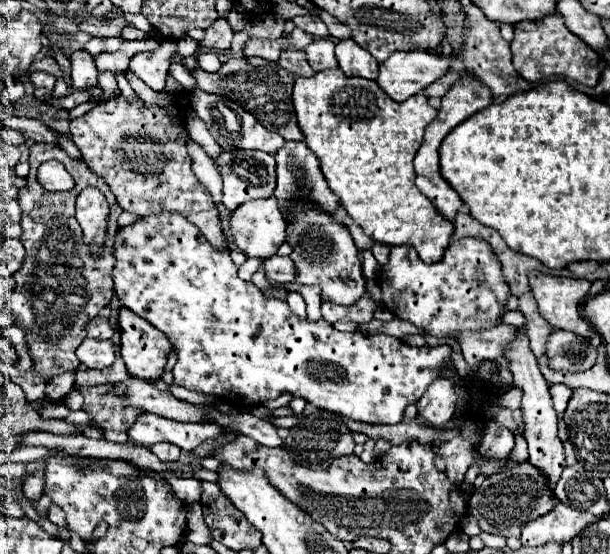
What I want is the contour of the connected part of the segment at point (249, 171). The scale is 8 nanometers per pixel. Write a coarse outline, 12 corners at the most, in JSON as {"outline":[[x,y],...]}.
{"outline":[[221,150],[227,210],[275,190],[275,158],[259,150]]}

